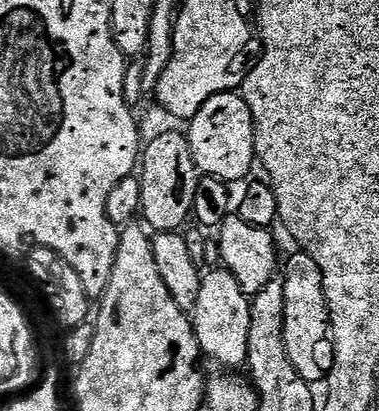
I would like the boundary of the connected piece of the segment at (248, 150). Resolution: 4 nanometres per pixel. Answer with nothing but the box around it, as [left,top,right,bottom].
[188,93,256,185]

